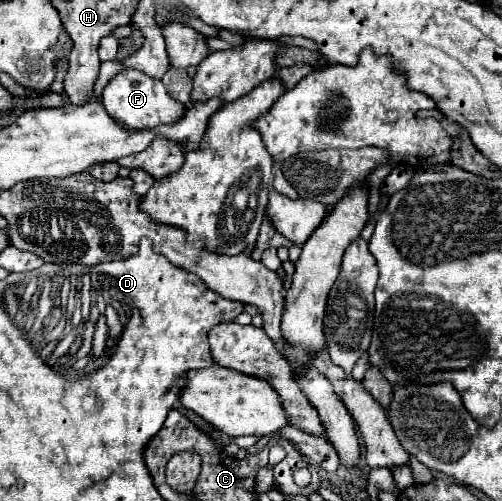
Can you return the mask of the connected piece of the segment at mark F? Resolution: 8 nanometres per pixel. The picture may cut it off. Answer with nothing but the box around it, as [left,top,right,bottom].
[103,70,185,130]

